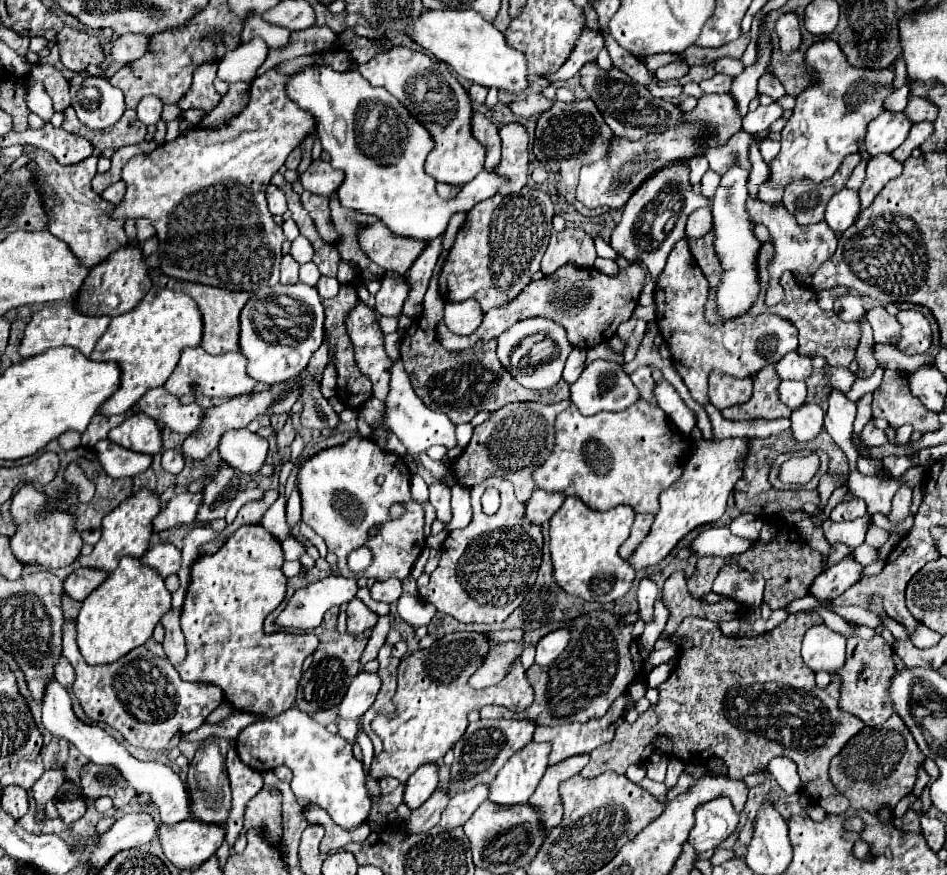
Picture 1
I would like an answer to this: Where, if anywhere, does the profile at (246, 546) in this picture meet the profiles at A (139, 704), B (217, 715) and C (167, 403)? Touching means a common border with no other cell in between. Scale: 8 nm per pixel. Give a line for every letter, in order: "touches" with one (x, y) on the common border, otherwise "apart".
A: touches (199, 682)
B: touches (229, 704)
C: apart

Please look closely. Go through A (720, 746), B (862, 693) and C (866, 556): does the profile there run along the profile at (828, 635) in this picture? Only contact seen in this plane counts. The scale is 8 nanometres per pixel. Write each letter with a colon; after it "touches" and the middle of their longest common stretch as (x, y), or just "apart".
A: touches (801, 647)
B: touches (844, 660)
C: apart

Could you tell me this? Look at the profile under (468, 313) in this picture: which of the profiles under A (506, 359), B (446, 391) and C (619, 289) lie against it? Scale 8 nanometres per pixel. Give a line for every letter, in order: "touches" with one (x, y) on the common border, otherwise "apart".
A: apart
B: touches (444, 309)
C: touches (462, 334)

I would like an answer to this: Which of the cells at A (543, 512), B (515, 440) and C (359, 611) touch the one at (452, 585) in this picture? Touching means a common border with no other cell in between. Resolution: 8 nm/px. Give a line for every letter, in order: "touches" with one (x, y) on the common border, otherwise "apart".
A: touches (528, 519)
B: touches (503, 478)
C: apart

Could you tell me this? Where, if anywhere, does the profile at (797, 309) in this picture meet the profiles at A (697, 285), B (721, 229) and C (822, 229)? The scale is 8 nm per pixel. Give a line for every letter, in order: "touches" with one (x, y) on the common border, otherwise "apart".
A: touches (784, 319)
B: touches (755, 303)
C: touches (770, 279)

